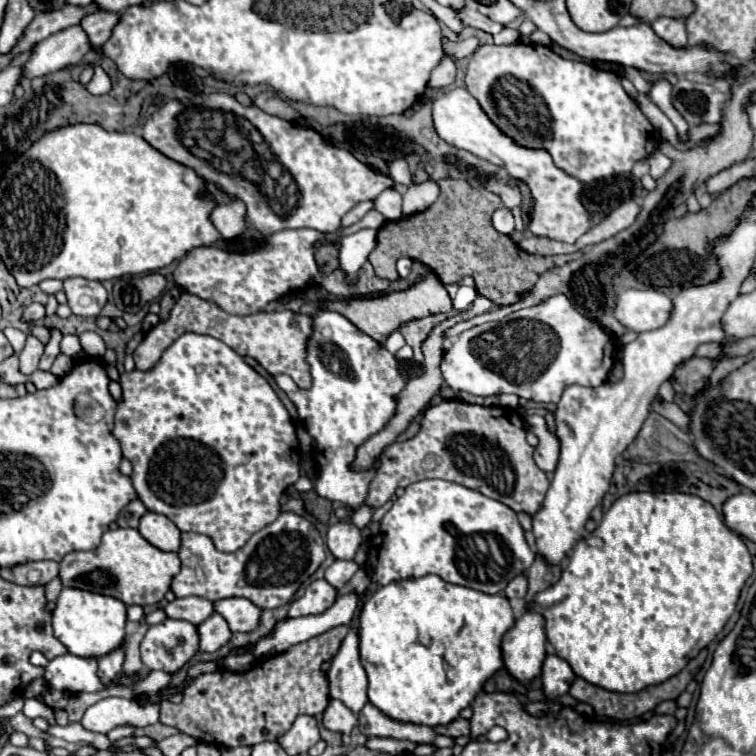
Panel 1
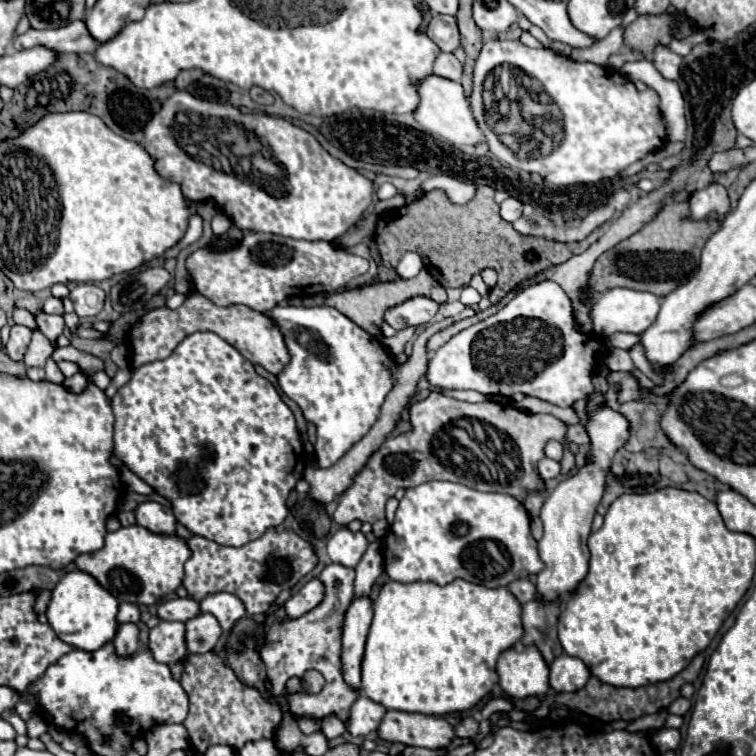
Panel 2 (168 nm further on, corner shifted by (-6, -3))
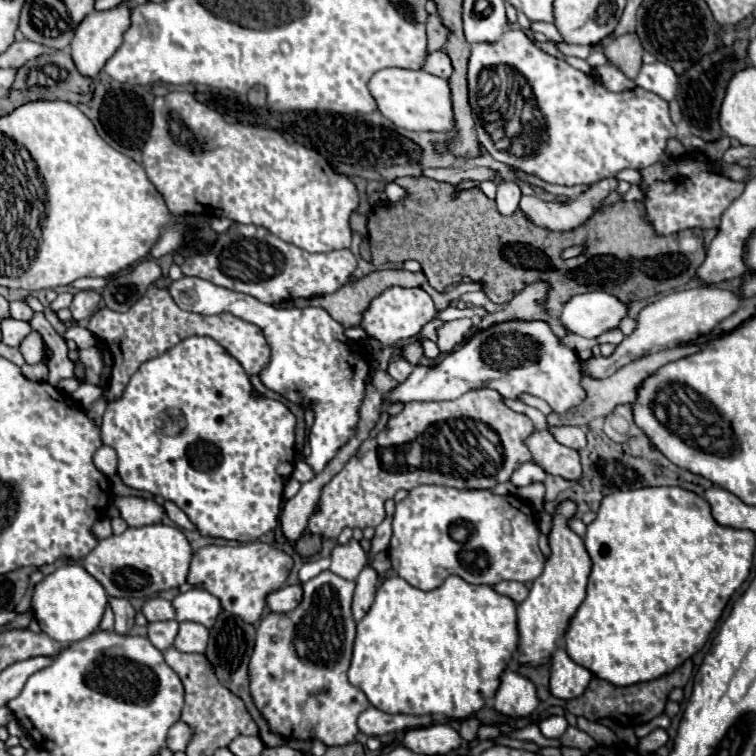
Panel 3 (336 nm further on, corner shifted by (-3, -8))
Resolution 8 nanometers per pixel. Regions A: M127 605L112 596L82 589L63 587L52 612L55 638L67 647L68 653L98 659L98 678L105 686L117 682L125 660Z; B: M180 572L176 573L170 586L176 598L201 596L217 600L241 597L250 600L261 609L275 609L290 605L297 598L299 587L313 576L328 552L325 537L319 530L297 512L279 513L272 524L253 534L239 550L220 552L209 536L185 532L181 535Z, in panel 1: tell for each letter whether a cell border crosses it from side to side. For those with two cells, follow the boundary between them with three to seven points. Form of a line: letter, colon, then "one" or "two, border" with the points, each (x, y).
A: two, border (123, 647), (116, 648), (98, 659)
B: one

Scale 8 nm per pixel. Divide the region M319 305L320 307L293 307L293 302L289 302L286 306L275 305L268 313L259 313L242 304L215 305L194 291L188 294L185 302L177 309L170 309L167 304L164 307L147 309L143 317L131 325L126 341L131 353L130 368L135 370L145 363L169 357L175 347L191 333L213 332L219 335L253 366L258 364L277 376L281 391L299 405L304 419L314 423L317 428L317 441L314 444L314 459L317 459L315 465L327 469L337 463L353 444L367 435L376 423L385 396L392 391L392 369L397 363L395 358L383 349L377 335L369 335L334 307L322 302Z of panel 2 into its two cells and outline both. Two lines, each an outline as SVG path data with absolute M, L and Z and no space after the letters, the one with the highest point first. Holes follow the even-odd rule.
M196 291L188 294L185 302L177 309L170 309L167 304L164 307L147 309L143 317L130 328L126 343L131 353L129 357L131 370L145 363L169 357L187 335L196 332L213 332L219 335L221 339L235 347L253 366L258 364L273 375L282 371L290 360L283 334L266 313L259 313L242 304L218 306Z
M289 302L286 306L282 306L281 304L275 305L275 307L270 309L266 315L274 321L274 324L277 324L277 327L279 327L279 331L283 334L285 345L287 346L287 352L290 355L290 360L289 363L287 363L287 366L283 367L282 371L276 375L277 381L279 381L278 387L281 387L281 391L287 395L289 399L292 399L292 401L295 401L295 403L299 405L304 419L306 419L307 422L310 421L311 423L314 423L317 428L317 441L314 444L314 459L317 459L315 465L322 469L327 469L337 463L337 461L339 461L339 459L341 459L341 457L353 447L353 444L361 440L364 435L367 435L368 431L373 427L373 424L376 423L385 396L389 394L389 391L392 391L394 382L392 378L392 369L395 368L397 363L395 358L383 349L377 335L369 335L367 331L361 329L359 325L353 323L351 319L348 319L347 316L343 315L340 311L337 311L337 309L334 309L334 307L324 305L322 302L319 303L319 305L320 307L293 307L293 302Z

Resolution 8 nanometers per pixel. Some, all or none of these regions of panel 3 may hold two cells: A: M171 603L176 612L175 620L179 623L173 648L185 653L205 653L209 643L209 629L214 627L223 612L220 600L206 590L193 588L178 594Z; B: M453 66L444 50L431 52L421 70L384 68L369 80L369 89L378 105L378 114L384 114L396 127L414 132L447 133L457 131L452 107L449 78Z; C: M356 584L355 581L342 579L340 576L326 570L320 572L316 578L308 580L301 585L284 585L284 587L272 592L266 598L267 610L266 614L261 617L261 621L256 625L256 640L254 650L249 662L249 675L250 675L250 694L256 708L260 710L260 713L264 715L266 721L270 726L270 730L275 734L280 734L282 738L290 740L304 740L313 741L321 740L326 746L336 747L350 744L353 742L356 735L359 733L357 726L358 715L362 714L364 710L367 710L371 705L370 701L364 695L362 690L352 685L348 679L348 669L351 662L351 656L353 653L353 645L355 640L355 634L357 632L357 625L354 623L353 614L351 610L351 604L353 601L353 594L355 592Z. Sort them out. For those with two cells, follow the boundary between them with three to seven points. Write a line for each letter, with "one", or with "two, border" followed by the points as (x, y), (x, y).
A: two, border (179, 623), (188, 620), (199, 622), (209, 628)
B: two, border (422, 69), (435, 75), (448, 80)
C: two, border (301, 585), (302, 599), (294, 609), (286, 613), (268, 612)

